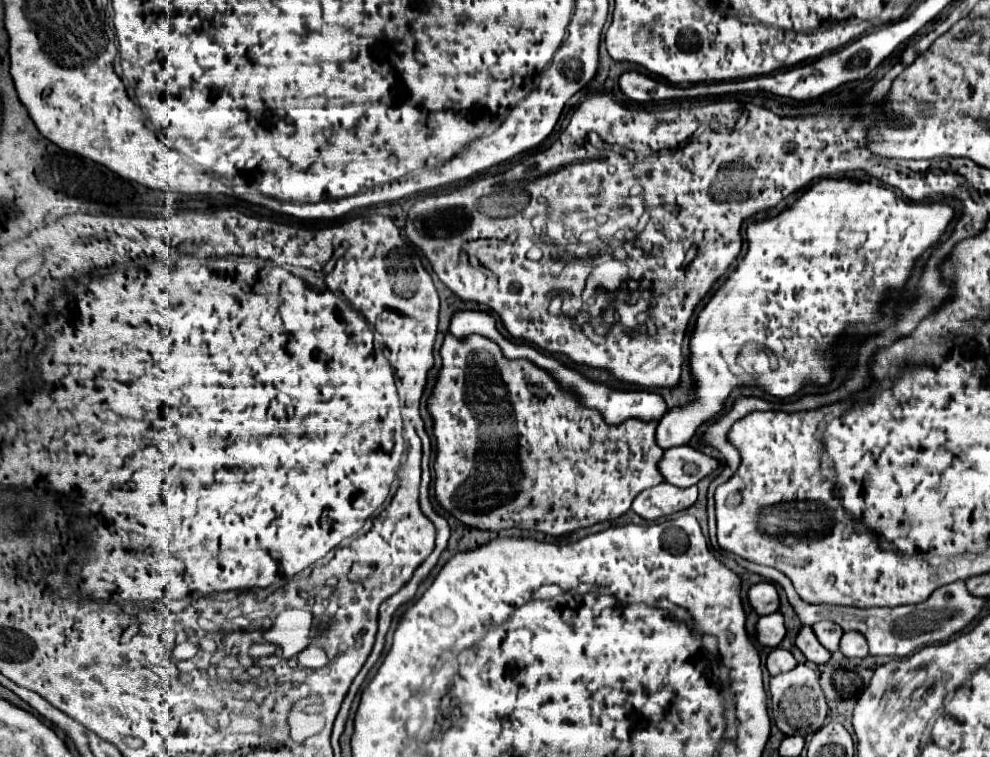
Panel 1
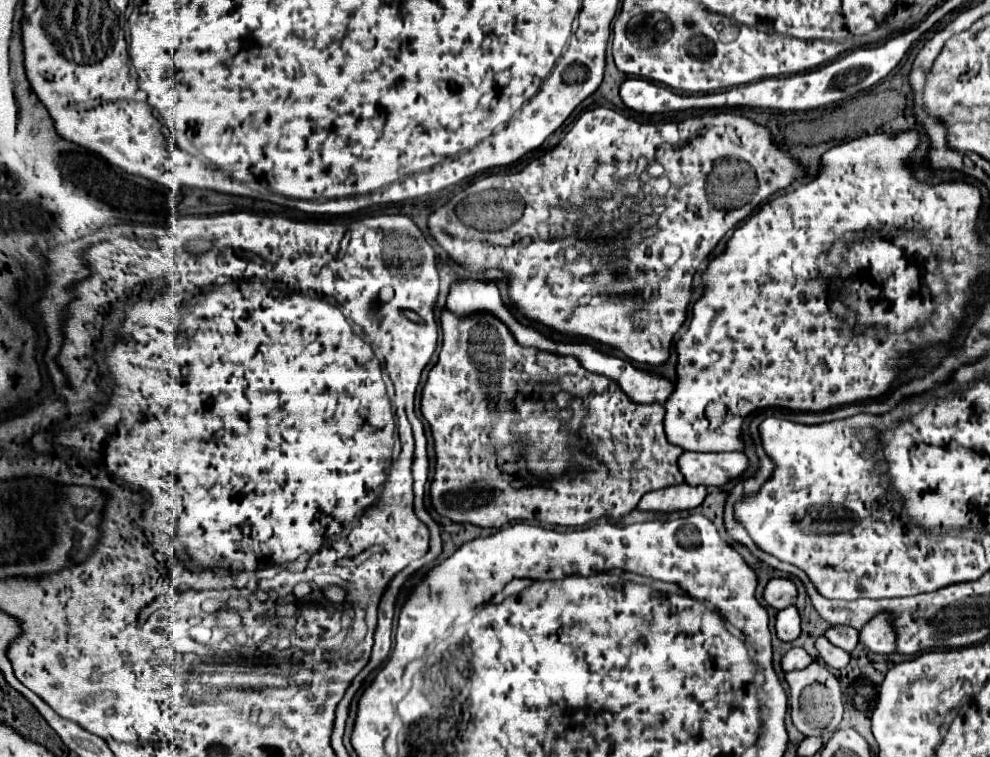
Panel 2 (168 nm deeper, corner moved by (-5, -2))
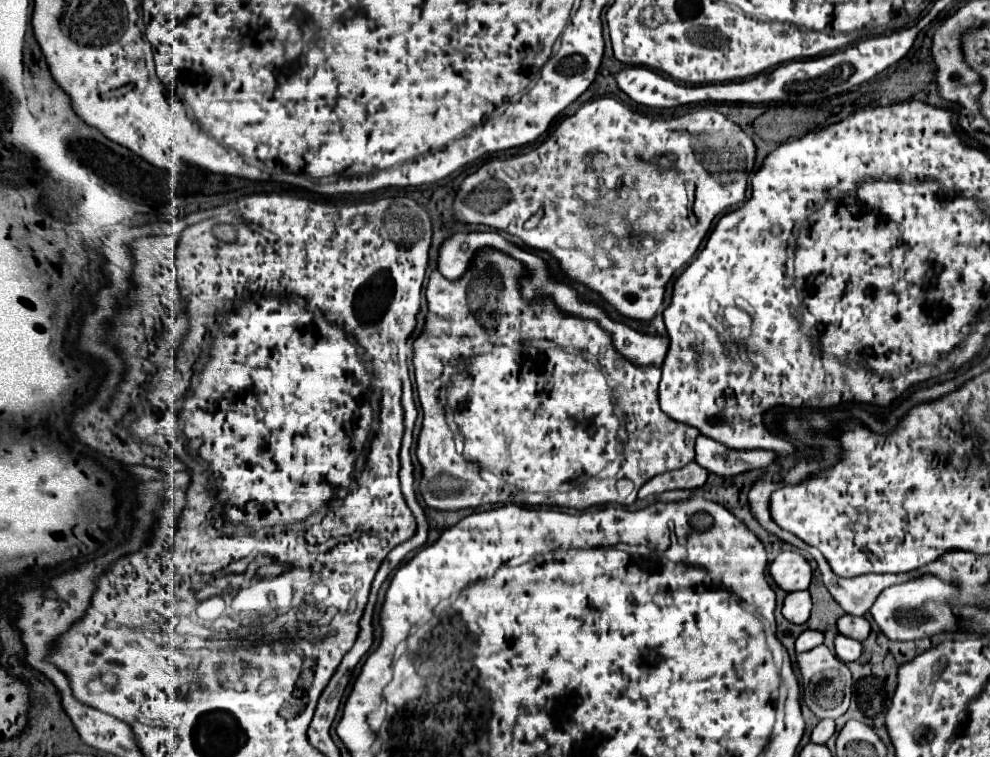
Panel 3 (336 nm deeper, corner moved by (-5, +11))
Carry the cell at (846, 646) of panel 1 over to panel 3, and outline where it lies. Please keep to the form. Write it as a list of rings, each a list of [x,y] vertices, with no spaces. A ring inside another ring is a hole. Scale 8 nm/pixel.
[[[921,576],[913,582],[885,588],[869,612],[877,622],[879,630],[889,640],[917,640],[917,638],[929,638],[939,632],[957,632],[955,618],[951,614],[951,608],[947,606],[949,596],[953,596],[955,592],[957,586],[941,582],[937,576]]]

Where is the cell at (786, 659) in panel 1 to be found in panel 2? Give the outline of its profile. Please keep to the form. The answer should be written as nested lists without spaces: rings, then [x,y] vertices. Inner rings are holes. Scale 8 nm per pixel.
[[[791,649],[789,653],[785,653],[783,657],[783,671],[793,671],[793,669],[803,669],[809,663],[813,663],[813,657],[805,651],[805,649]]]

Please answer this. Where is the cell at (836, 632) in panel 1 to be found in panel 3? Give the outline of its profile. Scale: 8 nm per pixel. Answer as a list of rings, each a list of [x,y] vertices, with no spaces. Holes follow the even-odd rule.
[[[845,614],[845,616],[841,616],[841,618],[837,620],[837,630],[839,630],[839,634],[843,634],[843,636],[849,636],[849,638],[853,638],[853,640],[863,642],[863,640],[869,636],[871,626],[869,626],[869,622],[867,622],[865,618],[857,618],[857,616]]]

